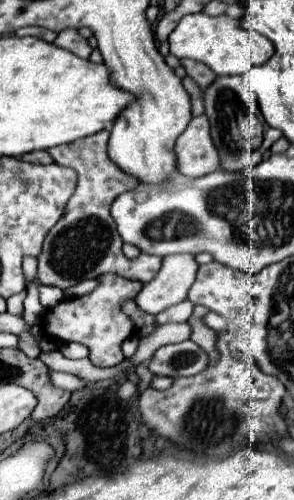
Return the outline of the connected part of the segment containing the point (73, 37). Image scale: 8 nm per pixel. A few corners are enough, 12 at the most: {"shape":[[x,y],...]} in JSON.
{"shape":[[76,29],[58,33],[54,45],[88,59],[92,47]]}

